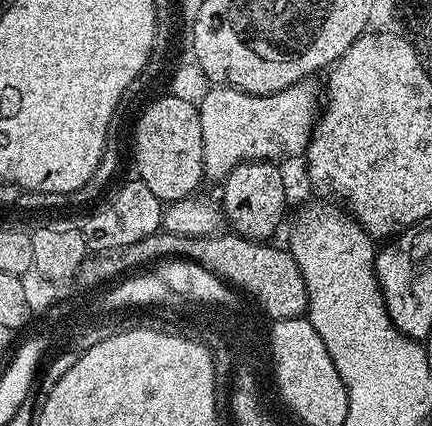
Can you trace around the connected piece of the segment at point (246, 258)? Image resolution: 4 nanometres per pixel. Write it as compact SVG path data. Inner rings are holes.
M160 229L149 237L141 237L141 241L133 241L135 247L128 247L127 251L120 252L118 256L100 258L96 253L92 254L90 259L95 262L95 266L91 274L95 279L103 279L105 275L115 275L117 270L126 269L131 273L136 269L146 268L146 263L187 260L203 266L236 292L255 299L256 305L268 315L268 320L300 318L307 310L307 286L290 250L283 248L282 251L279 247L270 247L270 242L247 239L243 235L223 234L181 237L177 233Z

